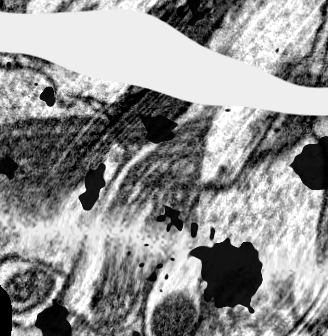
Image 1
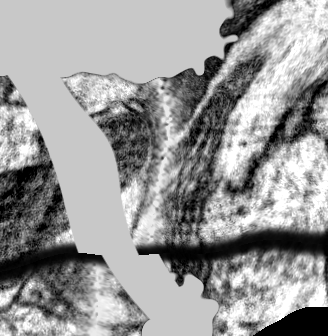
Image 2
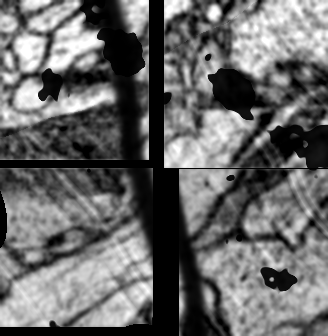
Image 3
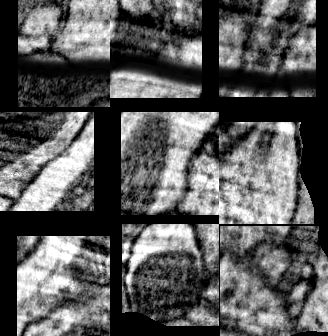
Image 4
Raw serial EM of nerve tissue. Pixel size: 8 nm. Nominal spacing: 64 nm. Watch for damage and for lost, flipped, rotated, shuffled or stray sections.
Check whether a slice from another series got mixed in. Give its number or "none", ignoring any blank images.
none

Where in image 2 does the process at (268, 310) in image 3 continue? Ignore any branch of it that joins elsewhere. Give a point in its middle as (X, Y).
(287, 211)

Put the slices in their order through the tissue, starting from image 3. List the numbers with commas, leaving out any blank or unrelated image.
3, 4, 1, 2

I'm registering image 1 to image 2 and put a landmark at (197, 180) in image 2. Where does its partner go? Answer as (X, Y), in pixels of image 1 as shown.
(186, 169)

